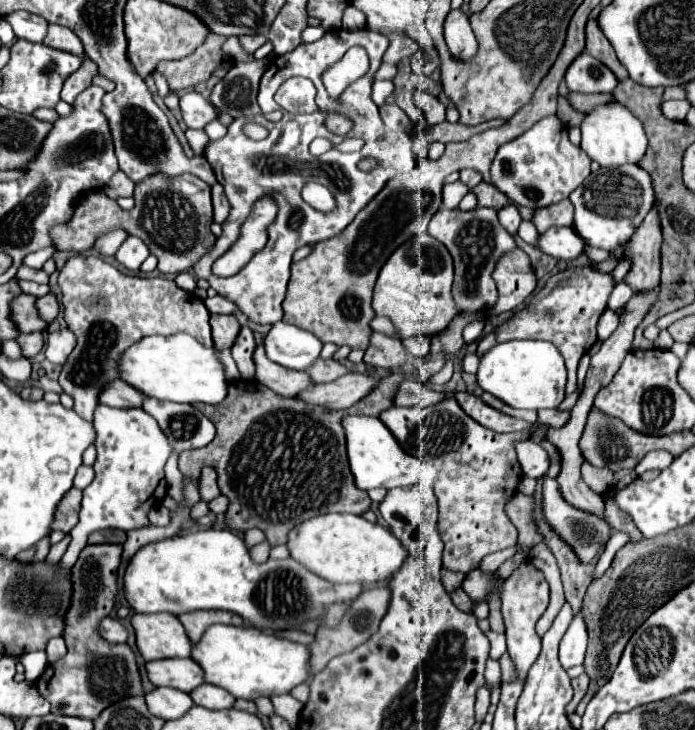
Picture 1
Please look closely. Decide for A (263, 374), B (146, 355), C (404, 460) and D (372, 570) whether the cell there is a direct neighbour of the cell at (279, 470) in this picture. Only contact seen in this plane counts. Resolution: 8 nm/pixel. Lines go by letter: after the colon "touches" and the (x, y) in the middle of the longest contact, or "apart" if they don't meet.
A: touches (273, 390)
B: touches (219, 402)
C: touches (347, 454)
D: touches (318, 515)

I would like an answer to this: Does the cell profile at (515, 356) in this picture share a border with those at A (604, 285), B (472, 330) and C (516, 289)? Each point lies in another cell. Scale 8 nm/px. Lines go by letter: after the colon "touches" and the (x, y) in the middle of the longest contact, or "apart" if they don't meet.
A: touches (537, 339)
B: apart
C: apart

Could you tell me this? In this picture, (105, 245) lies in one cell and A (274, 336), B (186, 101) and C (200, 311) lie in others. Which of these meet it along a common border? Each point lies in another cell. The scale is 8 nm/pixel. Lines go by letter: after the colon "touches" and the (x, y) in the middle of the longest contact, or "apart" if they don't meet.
A: apart
B: apart
C: touches (100, 254)

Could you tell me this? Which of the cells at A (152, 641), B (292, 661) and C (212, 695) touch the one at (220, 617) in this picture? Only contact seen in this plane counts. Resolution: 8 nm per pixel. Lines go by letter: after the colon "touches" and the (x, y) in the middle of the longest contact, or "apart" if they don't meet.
A: touches (185, 631)
B: touches (217, 624)
C: apart

